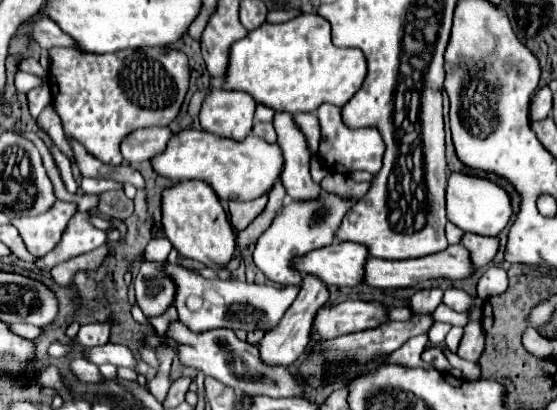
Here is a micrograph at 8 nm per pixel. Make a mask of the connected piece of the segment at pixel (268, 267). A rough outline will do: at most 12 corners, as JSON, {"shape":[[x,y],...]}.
{"shape":[[352,199],[290,201],[260,235],[256,267],[296,285],[296,255],[330,245]]}

